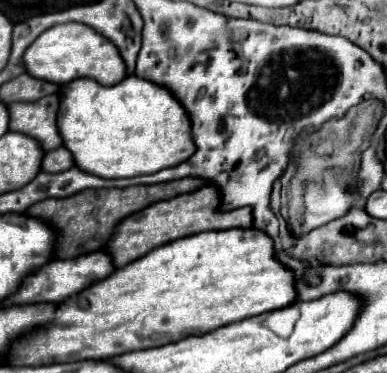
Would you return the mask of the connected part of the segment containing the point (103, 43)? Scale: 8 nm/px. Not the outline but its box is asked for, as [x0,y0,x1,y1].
[24,23,126,85]

